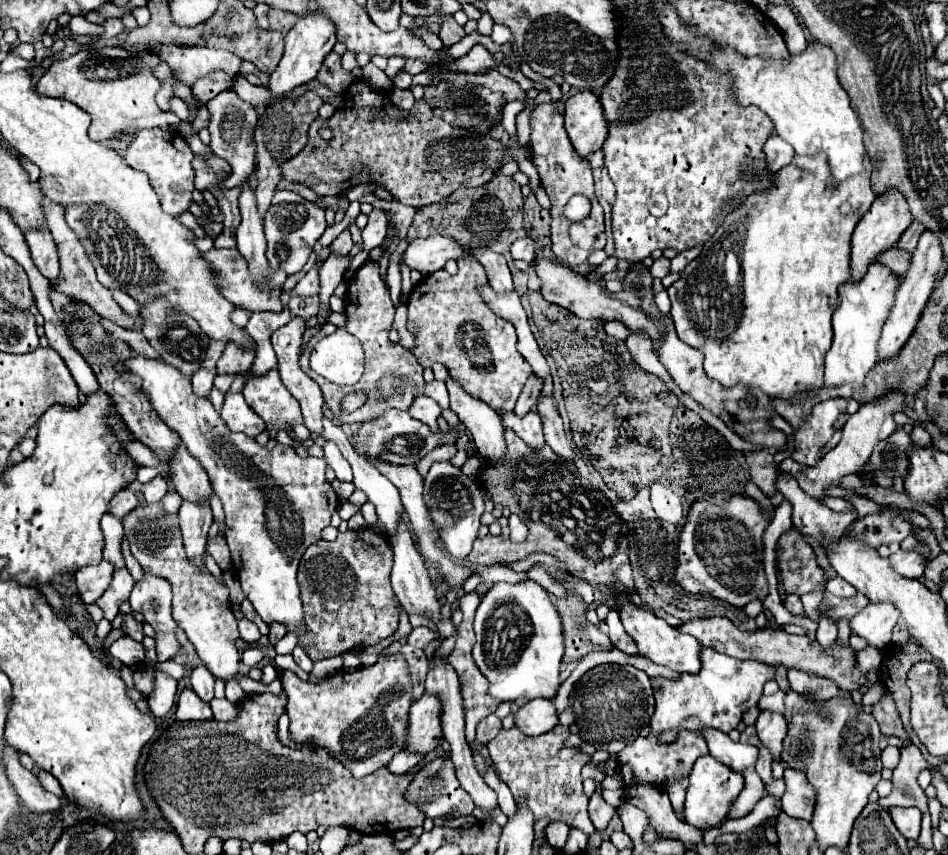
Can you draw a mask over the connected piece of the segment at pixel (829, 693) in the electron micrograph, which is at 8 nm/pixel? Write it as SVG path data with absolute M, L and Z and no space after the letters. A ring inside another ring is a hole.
M789 670L789 684L791 684L791 690L811 700L831 700L839 694L839 688L835 682L805 674L799 670Z

